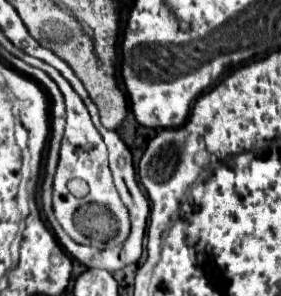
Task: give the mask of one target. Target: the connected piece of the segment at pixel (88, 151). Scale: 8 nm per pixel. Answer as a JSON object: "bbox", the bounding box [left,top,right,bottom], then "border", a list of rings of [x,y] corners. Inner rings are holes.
{"bbox":[30,59,130,249],"border":[[[40,59],[30,61],[30,65],[42,67],[56,81],[66,101],[66,131],[64,131],[64,141],[60,149],[60,163],[58,163],[58,171],[54,179],[54,199],[52,199],[56,219],[60,221],[64,231],[80,245],[92,245],[96,249],[118,247],[130,235],[130,215],[114,187],[112,171],[108,167],[108,149],[104,145],[104,139],[100,131],[94,127],[86,105],[82,103],[78,93],[72,89],[72,85],[62,77],[62,73]],[[70,179],[84,179],[90,187],[90,193],[82,199],[74,197],[68,189]]]}

